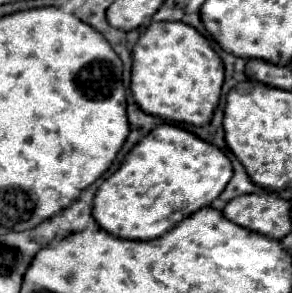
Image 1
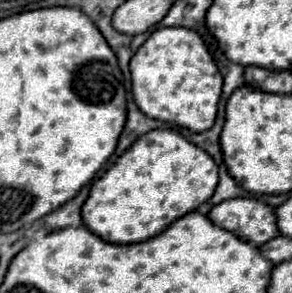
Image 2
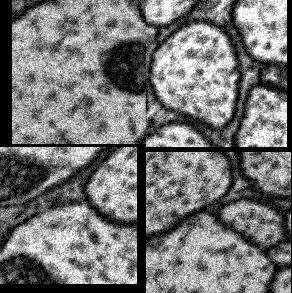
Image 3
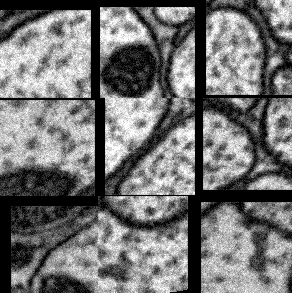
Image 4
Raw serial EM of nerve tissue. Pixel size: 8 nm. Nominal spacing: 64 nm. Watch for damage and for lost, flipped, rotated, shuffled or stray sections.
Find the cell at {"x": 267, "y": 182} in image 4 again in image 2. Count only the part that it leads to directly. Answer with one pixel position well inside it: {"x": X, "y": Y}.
{"x": 254, "y": 222}

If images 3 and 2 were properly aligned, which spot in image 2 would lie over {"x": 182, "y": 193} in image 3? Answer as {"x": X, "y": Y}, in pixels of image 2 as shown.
{"x": 169, "y": 195}

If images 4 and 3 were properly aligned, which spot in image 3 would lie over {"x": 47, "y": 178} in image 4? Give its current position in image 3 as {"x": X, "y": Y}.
{"x": 25, "y": 163}

